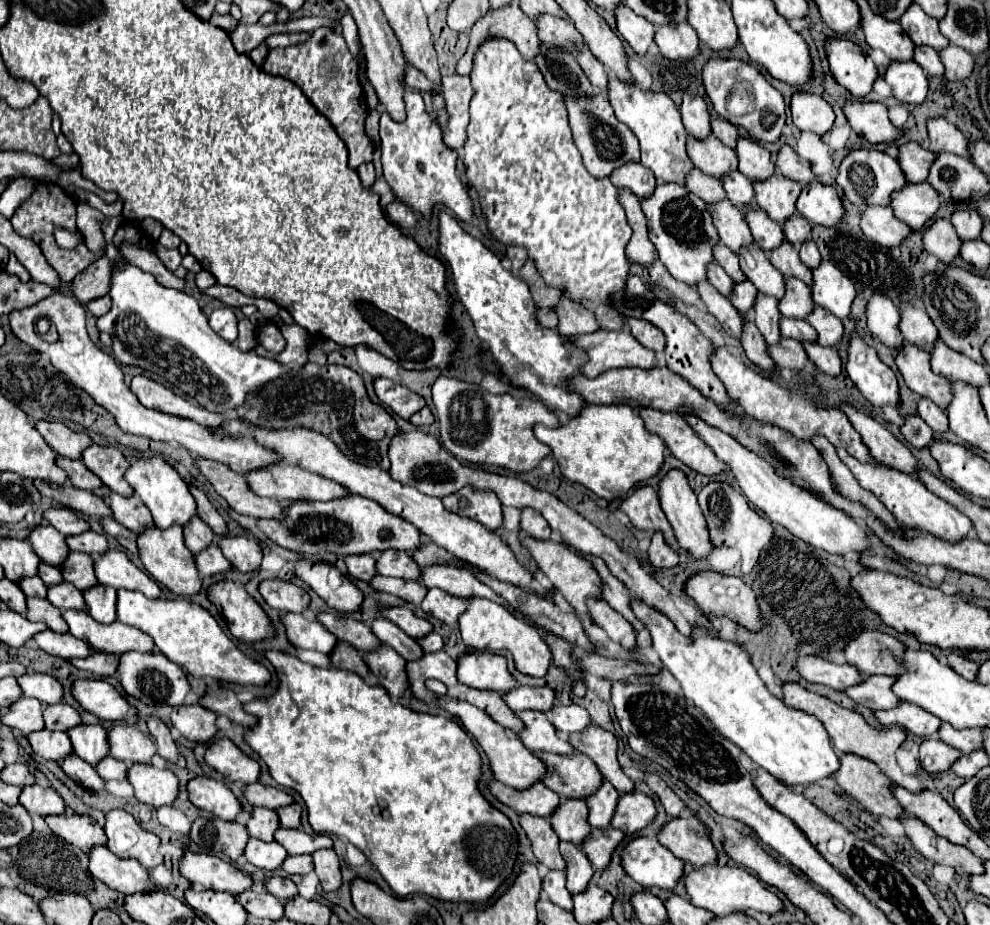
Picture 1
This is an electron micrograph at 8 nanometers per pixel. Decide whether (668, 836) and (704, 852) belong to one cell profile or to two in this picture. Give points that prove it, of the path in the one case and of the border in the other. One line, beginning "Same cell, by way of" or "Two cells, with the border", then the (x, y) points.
Same cell, by way of (686, 844)

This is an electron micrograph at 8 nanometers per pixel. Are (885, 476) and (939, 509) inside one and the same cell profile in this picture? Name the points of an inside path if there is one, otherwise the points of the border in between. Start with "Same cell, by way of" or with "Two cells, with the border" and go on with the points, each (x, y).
Same cell, by way of (885, 479), (921, 506)

